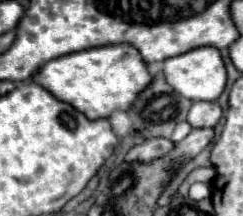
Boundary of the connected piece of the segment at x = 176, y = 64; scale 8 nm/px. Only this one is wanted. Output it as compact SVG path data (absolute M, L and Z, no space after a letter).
M199 47L193 49L185 55L171 57L163 63L163 73L167 83L179 93L185 95L191 101L217 101L217 97L223 93L225 83L227 83L227 73L225 65L221 59L221 53L215 47Z

